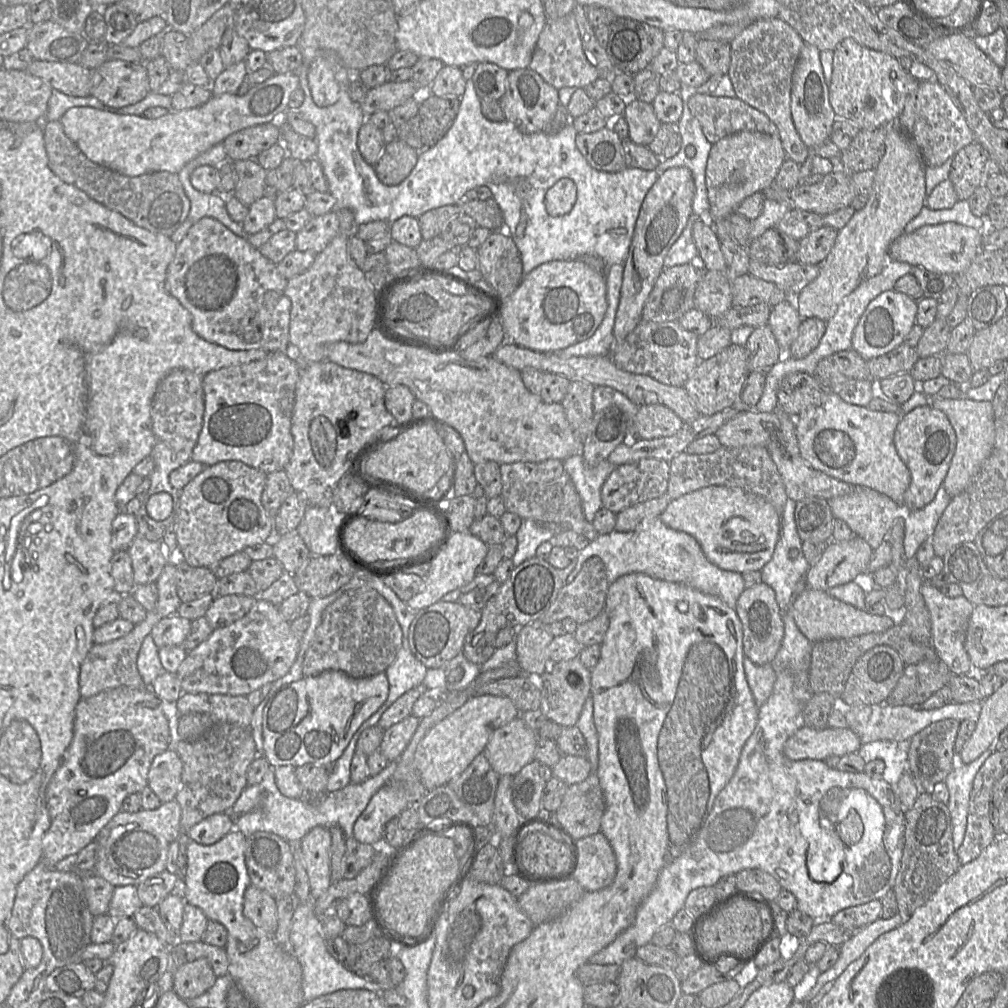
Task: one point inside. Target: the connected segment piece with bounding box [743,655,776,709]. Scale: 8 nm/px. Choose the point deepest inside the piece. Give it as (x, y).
(761, 678)

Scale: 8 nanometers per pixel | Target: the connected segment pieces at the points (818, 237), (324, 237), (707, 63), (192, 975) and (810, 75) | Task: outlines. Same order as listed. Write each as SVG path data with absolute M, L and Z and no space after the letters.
M823 226L799 240L797 262L820 265L831 251L838 230Z
M336 212L312 216L308 223L296 232L296 250L321 252L340 233Z
M698 40L696 62L698 62L710 76L728 74L730 61L730 43L715 40Z
M197 959L174 969L173 991L183 1000L196 998L216 982L217 976L206 959Z
M805 43L792 75L791 115L798 134L809 149L830 140L832 125L837 118L830 104L829 86L824 77L820 52L816 46Z

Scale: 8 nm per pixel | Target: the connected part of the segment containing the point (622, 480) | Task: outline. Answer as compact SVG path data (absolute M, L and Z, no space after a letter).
M640 459L616 466L601 488L601 501L605 509L617 514L622 510L662 496L668 487L670 464L658 459Z

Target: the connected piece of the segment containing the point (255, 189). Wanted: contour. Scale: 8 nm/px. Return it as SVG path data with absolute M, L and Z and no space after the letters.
M256 160L231 161L237 174L233 196L249 207L267 195L266 170Z

